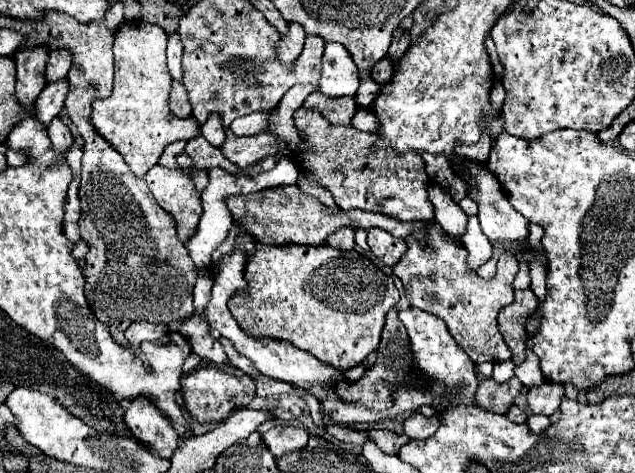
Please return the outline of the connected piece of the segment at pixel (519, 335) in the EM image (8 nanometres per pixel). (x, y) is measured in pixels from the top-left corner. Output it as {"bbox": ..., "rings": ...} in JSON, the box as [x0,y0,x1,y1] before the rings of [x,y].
{"bbox":[497,290,537,366],"rings":[[[523,290],[515,294],[515,300],[509,306],[505,306],[501,310],[501,316],[497,318],[499,332],[503,334],[509,350],[513,352],[513,364],[517,366],[525,360],[525,342],[527,342],[525,322],[535,308],[537,308],[535,294],[529,290]]]}

